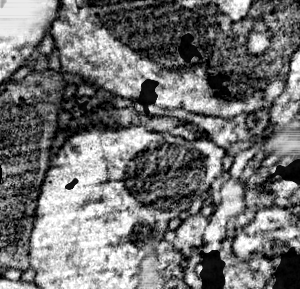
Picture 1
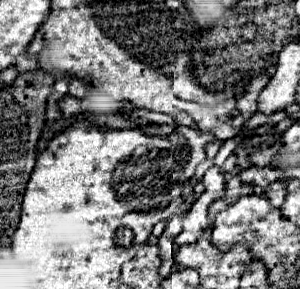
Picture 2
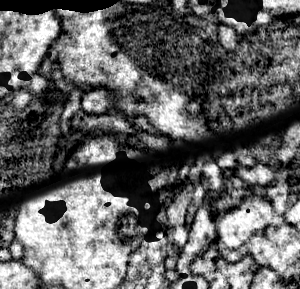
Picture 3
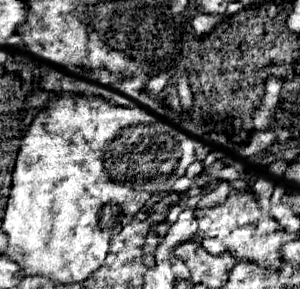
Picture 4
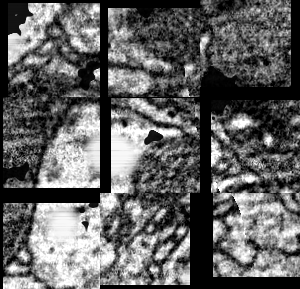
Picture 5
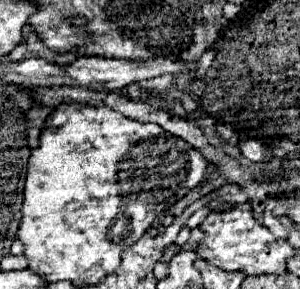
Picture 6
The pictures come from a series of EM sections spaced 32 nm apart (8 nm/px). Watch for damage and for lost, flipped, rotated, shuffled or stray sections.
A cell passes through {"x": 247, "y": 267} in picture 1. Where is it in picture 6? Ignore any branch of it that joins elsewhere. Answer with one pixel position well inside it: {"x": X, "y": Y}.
{"x": 224, "y": 284}

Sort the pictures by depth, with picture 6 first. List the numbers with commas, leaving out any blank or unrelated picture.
6, 5, 4, 3, 2, 1

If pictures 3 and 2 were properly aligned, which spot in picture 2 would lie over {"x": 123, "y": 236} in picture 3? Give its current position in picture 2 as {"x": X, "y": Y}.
{"x": 118, "y": 247}

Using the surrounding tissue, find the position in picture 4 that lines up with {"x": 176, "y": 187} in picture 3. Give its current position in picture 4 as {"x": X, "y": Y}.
{"x": 164, "y": 190}

